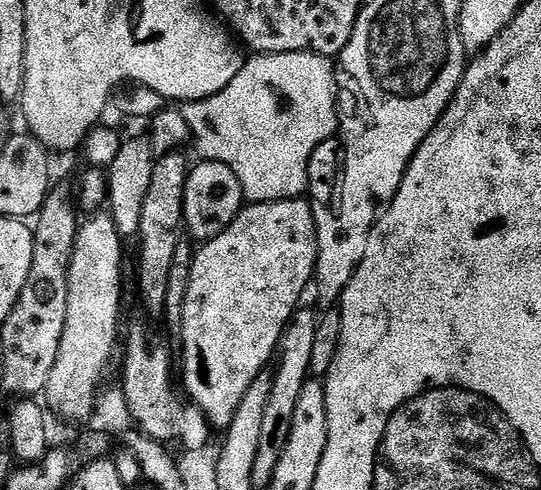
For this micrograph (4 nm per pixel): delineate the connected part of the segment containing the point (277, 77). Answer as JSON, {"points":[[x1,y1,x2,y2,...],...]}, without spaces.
{"points":[[256,54,252,58,249,57,238,72,238,76,234,76,234,80,230,80,230,84,226,84,222,92,209,98,200,98,196,102,183,103,182,109,186,116,186,124,190,124,192,133,191,141,194,146,196,142,199,157,209,162,226,164,230,172,238,176,238,184,242,184,242,192,249,203,281,202,287,198,301,197,308,189,308,165,313,152,338,130,338,102,336,106,336,90,332,87,332,65,329,59,323,58,320,54]]}

